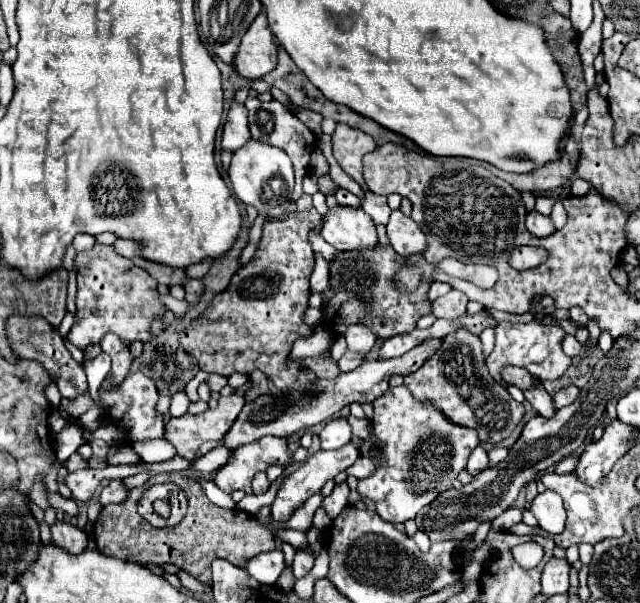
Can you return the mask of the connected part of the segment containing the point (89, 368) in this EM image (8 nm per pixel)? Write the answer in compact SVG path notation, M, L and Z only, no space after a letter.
M99 354L97 358L93 358L91 362L83 364L85 376L87 376L87 384L89 384L89 392L91 396L97 400L99 398L99 388L103 384L103 380L107 378L109 370L111 370L111 358L107 354Z

